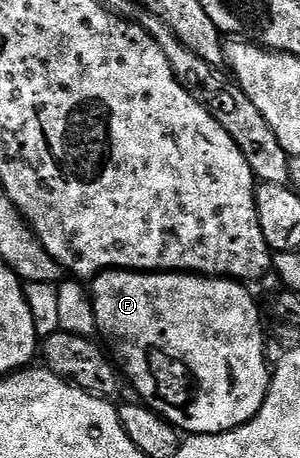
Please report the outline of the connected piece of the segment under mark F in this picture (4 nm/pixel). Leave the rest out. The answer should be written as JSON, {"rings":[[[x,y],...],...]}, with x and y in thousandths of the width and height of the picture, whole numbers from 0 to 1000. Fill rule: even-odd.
{"rings":[[[400,587],[340,592],[307,611],[303,651],[323,723],[333,736],[340,731],[377,755],[373,782],[397,795],[413,825],[443,845],[447,856],[523,904],[540,906],[560,924],[573,924],[607,945],[627,945],[633,952],[737,950],[747,941],[780,941],[787,932],[837,921],[857,908],[890,867],[903,825],[903,801],[890,790],[890,738],[883,740],[880,727],[870,725],[870,679],[857,672],[840,640],[817,627],[827,624],[813,616],[760,605],[700,605],[653,596],[487,596]]]}

